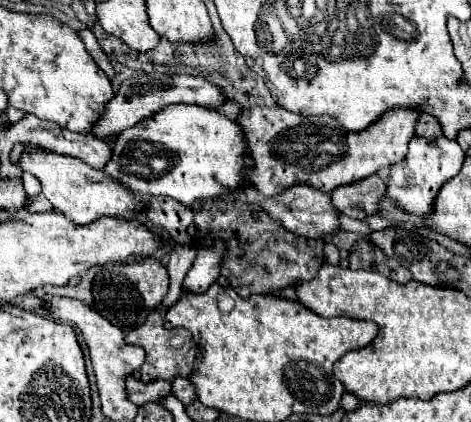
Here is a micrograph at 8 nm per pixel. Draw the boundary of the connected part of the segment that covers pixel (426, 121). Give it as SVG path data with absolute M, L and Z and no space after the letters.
M423 113L423 115L421 115L421 119L419 119L419 123L417 123L415 133L417 133L417 135L421 135L421 137L427 137L427 139L435 139L435 137L443 135L439 121L437 121L435 117L431 117L429 113Z

